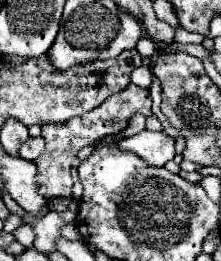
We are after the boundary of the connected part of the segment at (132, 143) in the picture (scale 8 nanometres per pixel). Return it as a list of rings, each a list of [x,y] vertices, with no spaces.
[[[145,130],[135,136],[123,138],[119,142],[119,148],[137,154],[149,166],[165,166],[165,162],[173,160],[173,156],[175,156],[173,144],[175,144],[175,140],[169,134]]]

